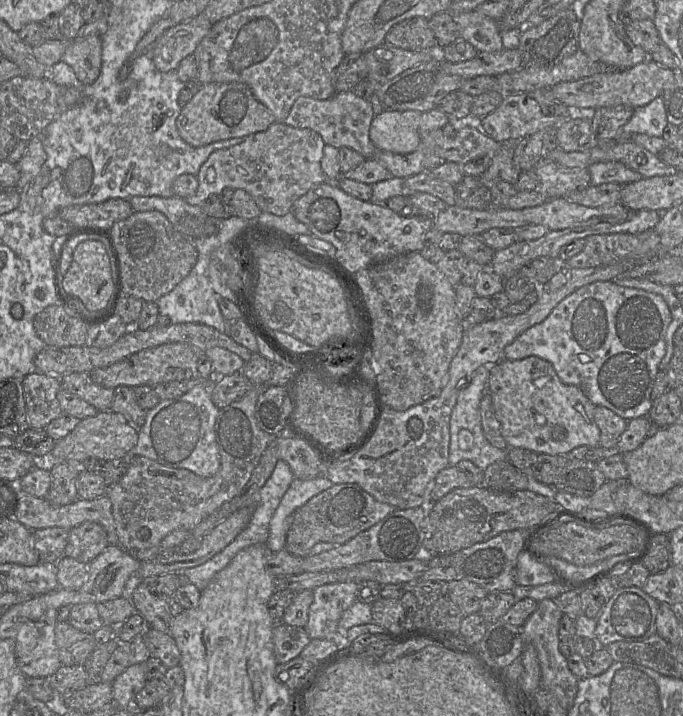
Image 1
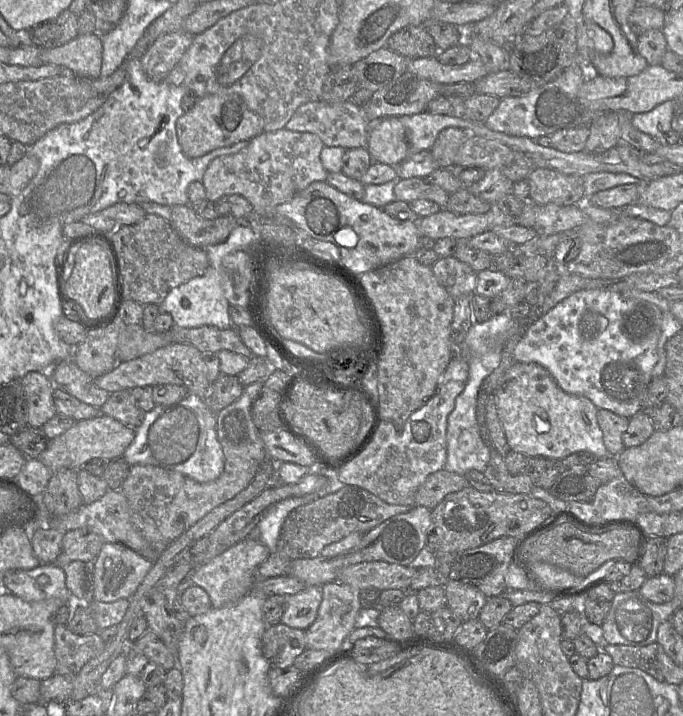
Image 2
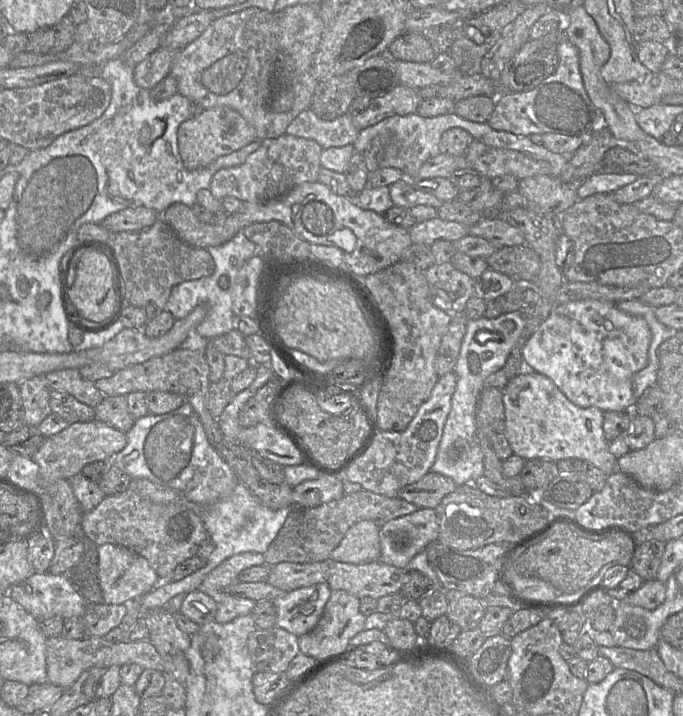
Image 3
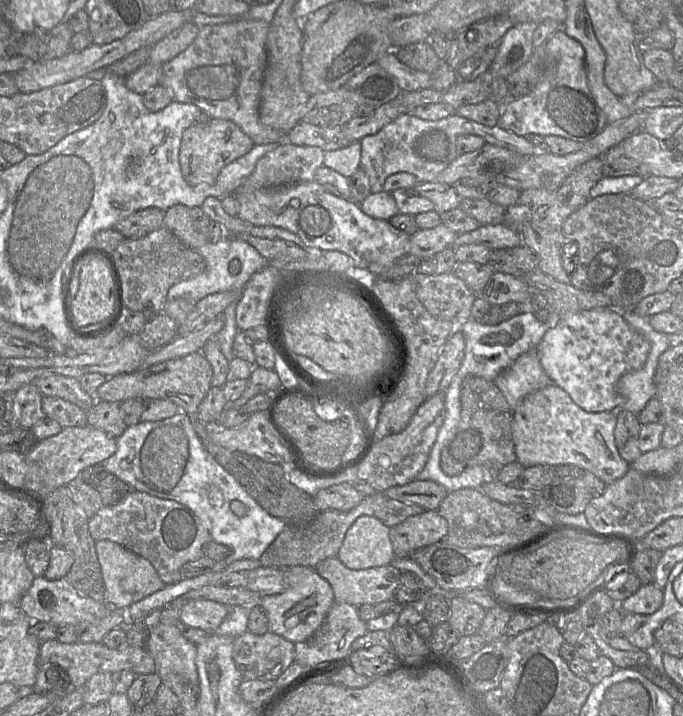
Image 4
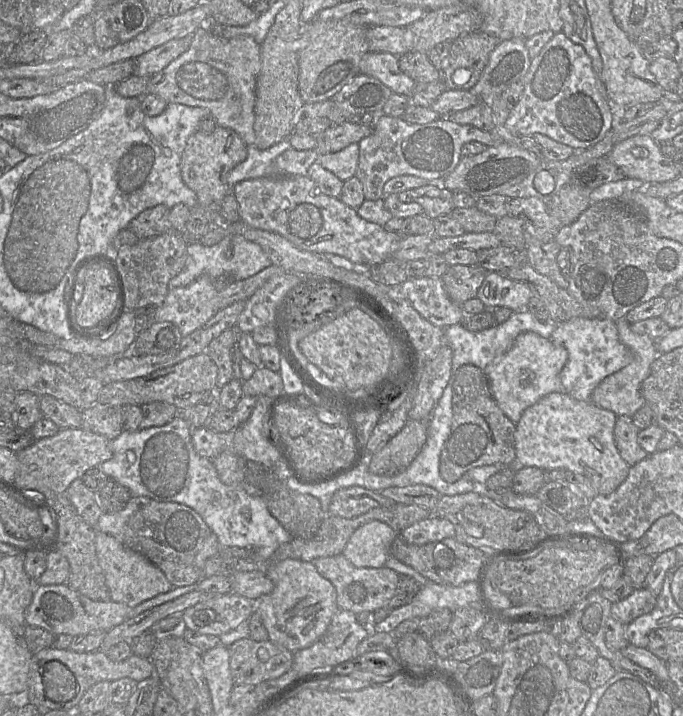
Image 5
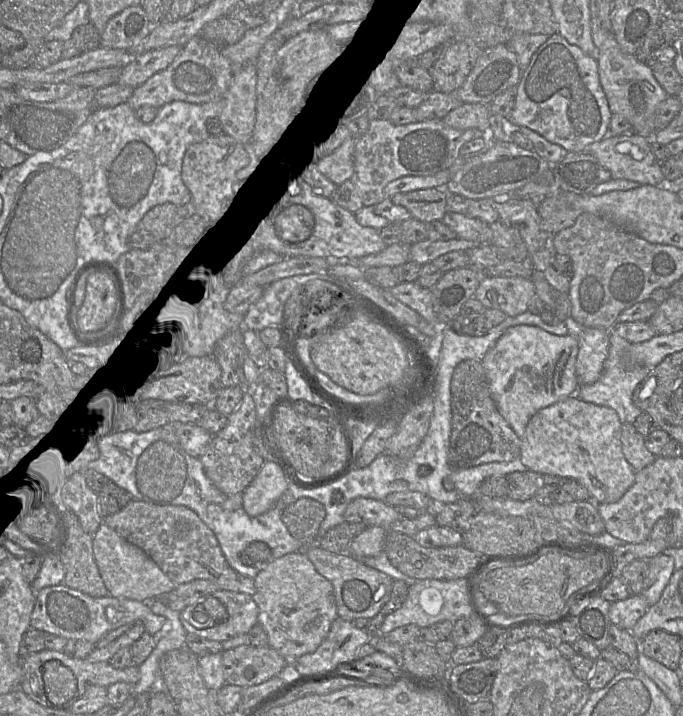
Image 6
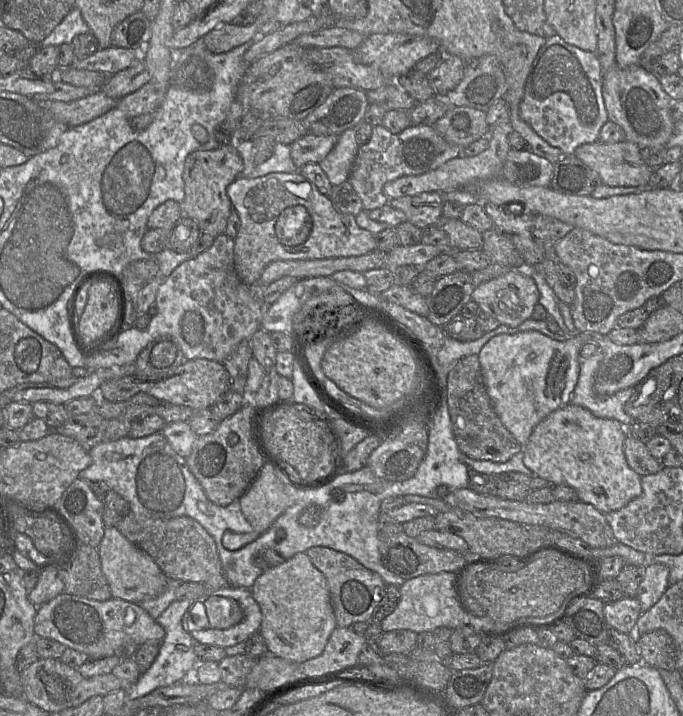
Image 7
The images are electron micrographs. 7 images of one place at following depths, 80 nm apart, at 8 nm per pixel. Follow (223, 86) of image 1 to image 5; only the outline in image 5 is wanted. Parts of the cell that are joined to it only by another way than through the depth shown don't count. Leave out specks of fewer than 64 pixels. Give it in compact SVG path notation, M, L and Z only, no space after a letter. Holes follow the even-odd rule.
M221 126L211 133L198 130L189 137L182 154L182 179L195 192L200 207L219 210L221 201L229 193L228 173L246 158L247 145L233 130Z

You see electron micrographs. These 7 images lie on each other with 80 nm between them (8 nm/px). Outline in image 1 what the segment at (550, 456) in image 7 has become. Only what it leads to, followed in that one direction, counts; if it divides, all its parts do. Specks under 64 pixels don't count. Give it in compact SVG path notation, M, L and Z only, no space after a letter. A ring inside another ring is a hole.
M529 356L520 360L502 359L491 367L487 393L492 397L501 434L510 448L521 448L536 454L567 455L581 446L597 447L600 430L595 423L595 405L581 389L562 382L552 364L540 357Z

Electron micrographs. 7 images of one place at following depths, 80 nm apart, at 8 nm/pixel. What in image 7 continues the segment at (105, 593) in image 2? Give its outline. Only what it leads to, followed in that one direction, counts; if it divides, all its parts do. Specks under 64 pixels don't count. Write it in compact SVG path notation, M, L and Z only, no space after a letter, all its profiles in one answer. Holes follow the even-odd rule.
M116 527L105 528L98 551L101 569L113 598L139 603L160 595L166 589L169 578L154 559L146 551L129 541Z

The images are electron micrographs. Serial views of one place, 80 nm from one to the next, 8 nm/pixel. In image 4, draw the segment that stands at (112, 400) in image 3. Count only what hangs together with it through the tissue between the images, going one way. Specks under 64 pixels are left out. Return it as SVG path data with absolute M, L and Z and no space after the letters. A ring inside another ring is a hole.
M97 400L87 411L87 425L117 438L127 429L121 403Z

